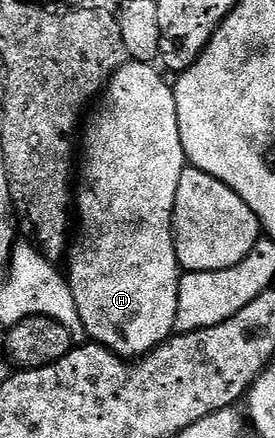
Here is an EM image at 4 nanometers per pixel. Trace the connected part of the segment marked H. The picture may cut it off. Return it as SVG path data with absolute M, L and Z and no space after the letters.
M129 60L108 80L108 84L95 106L95 109L97 108L96 114L93 117L91 114L83 126L82 157L84 153L84 166L81 169L79 166L78 188L74 193L74 209L78 214L78 232L71 242L70 256L67 258L67 261L69 260L68 269L66 268L68 286L74 295L74 303L78 306L78 315L82 315L82 327L88 332L88 341L106 347L111 353L116 353L125 359L143 359L159 345L163 345L169 337L173 336L178 315L178 287L182 270L176 258L176 244L172 234L172 212L178 195L178 179L182 179L182 171L186 168L186 158L182 147L182 135L178 131L176 94L173 86L169 82L168 85L164 82L165 74L159 68L156 70L156 67L152 63Z

